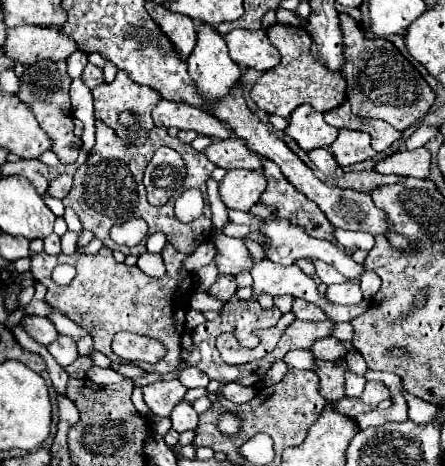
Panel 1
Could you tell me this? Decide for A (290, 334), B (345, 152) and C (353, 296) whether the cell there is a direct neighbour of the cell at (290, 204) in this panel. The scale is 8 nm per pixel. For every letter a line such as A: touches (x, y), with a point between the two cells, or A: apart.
A: apart
B: apart
C: apart

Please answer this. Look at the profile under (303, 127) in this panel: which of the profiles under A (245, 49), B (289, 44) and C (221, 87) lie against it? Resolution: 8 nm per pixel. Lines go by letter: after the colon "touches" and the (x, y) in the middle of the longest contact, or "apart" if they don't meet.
A: apart
B: touches (305, 103)
C: apart

